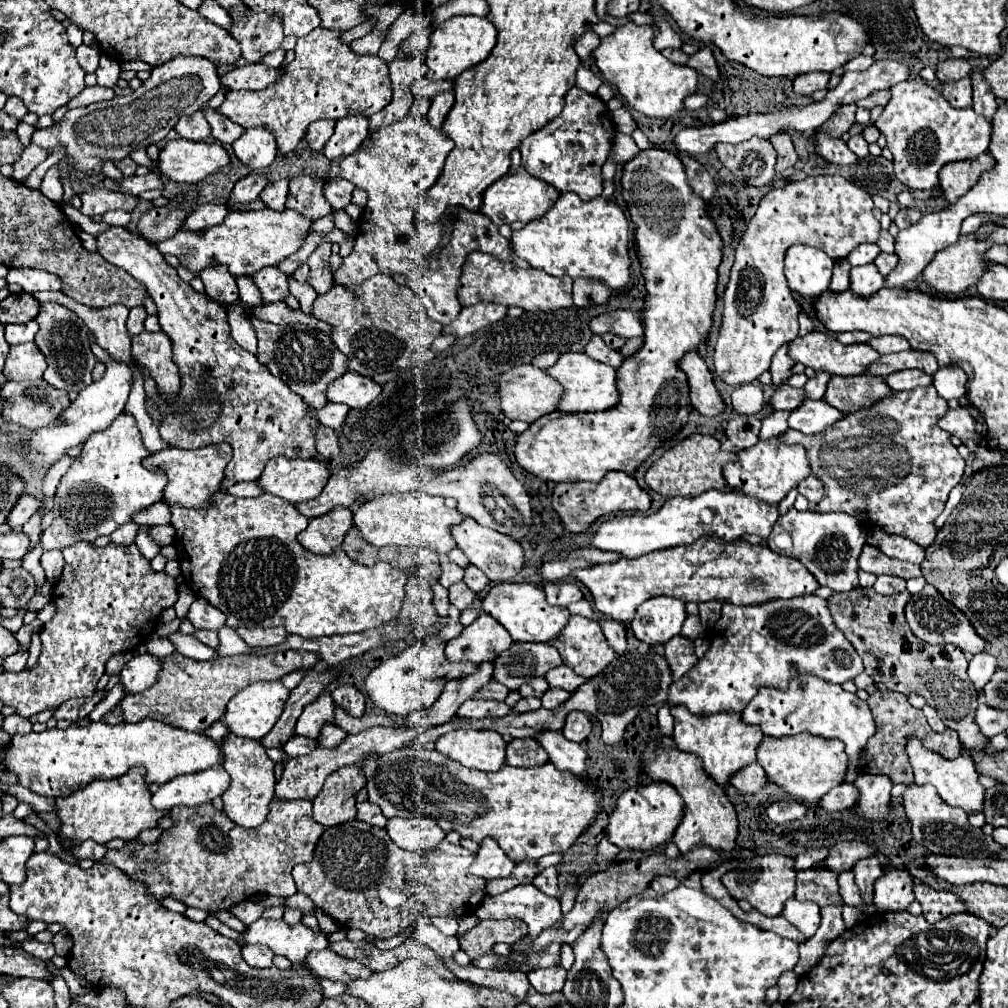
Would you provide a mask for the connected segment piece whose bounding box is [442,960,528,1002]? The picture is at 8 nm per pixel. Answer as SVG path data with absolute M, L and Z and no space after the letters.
M442 960L444 966L448 966L452 970L452 974L458 980L466 980L478 986L490 986L490 988L498 988L498 990L508 990L512 996L516 996L520 1002L526 1000L526 992L528 992L528 978L524 972L510 972L510 970L480 970L476 966L458 966L452 960Z

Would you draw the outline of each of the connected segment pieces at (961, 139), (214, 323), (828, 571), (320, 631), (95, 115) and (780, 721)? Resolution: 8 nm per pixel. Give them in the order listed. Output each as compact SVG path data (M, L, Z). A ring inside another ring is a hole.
M906 80L892 88L892 100L874 126L882 132L888 150L894 154L896 178L910 190L934 190L940 168L954 160L974 160L984 154L992 132L990 120L972 108L952 108L938 88L918 80Z
M108 228L96 236L96 246L106 262L130 272L146 286L150 298L158 306L162 332L172 342L172 358L174 364L180 366L182 390L176 398L178 414L170 414L159 427L164 442L184 450L228 442L234 456L226 468L226 478L236 480L258 480L266 462L274 456L316 456L314 430L318 422L308 416L308 404L296 392L288 390L280 378L272 376L254 354L242 350L232 340L224 306L210 300L206 294L194 292L190 284L180 280L176 268L166 264L164 256L154 246L126 228ZM199 397L218 397L222 402L222 416L204 434L188 432L192 425L188 418L190 402Z
M794 506L776 520L766 546L782 556L800 560L808 572L834 592L848 592L858 588L858 556L866 542L864 524L850 514L822 514L814 510L798 512Z
M228 492L216 494L214 506L192 510L184 506L170 506L172 526L176 532L176 552L182 568L182 576L188 588L222 610L226 614L226 626L230 628L276 628L284 626L288 634L298 634L304 638L332 636L362 632L368 628L382 626L396 618L404 602L406 574L392 568L386 562L374 566L362 566L352 562L342 550L334 550L328 556L318 556L302 548L296 536L306 528L308 518L304 518L294 504L284 502L272 494L262 494L258 498L236 498Z
M178 56L170 62L156 66L150 78L142 82L138 90L128 96L114 96L106 102L96 102L86 108L68 110L62 124L54 124L46 130L36 130L32 144L54 150L58 144L66 144L70 166L84 174L98 174L102 160L122 160L134 148L160 144L168 132L176 126L180 116L200 110L222 88L216 74L216 66L206 58Z
M798 674L788 684L788 690L758 690L756 698L748 702L742 712L744 722L760 724L766 736L792 736L798 732L810 732L820 738L840 738L846 744L850 756L850 770L846 782L854 782L858 776L858 758L868 738L876 732L874 718L864 700L856 694L842 690L838 684L824 682L814 674Z

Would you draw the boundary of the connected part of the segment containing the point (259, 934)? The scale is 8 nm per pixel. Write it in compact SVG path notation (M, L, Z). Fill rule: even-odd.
M256 920L242 934L246 944L264 944L274 954L286 956L292 964L302 964L306 956L314 950L326 950L330 940L322 932L314 932L312 928L300 924L286 924L284 920Z

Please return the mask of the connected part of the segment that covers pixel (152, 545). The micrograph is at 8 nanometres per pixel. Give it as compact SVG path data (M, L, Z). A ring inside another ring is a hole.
M140 526L136 536L136 546L142 554L146 554L150 560L160 552L160 544L150 536L150 526Z

